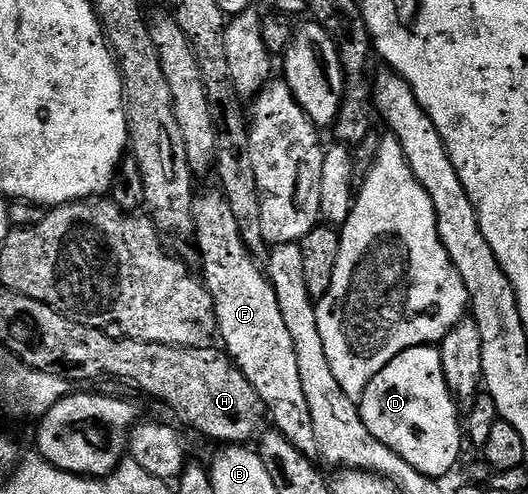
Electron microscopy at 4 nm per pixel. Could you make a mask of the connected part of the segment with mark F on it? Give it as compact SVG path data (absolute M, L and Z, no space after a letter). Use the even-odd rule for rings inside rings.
M200 192L191 213L195 216L193 237L199 240L199 257L203 260L201 280L211 292L217 333L227 344L223 344L225 352L255 388L270 420L275 420L274 428L283 433L297 451L310 454L315 436L309 403L305 403L305 391L301 391L301 371L297 368L293 335L289 335L289 327L285 327L275 289L260 262L251 258L241 239L237 219L233 219L233 211L229 211L222 192Z

